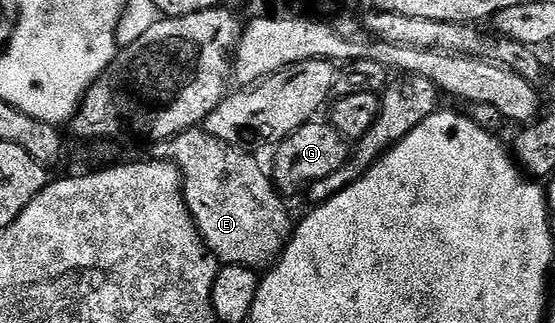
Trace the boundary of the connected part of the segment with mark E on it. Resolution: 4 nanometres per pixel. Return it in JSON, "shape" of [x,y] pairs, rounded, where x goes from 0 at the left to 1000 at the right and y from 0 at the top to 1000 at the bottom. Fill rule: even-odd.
{"shape":[[[364,393],[337,399],[303,437],[286,440],[279,461],[283,489],[301,492],[323,523],[335,641],[357,703],[360,737],[389,793],[391,811],[476,839],[505,805],[514,765],[519,762],[519,743],[526,734],[530,672],[526,684],[517,641],[512,638],[514,613],[497,582],[485,526],[477,514],[474,523],[447,477],[452,471],[407,443],[400,430],[386,430],[386,418],[378,418]]]}

